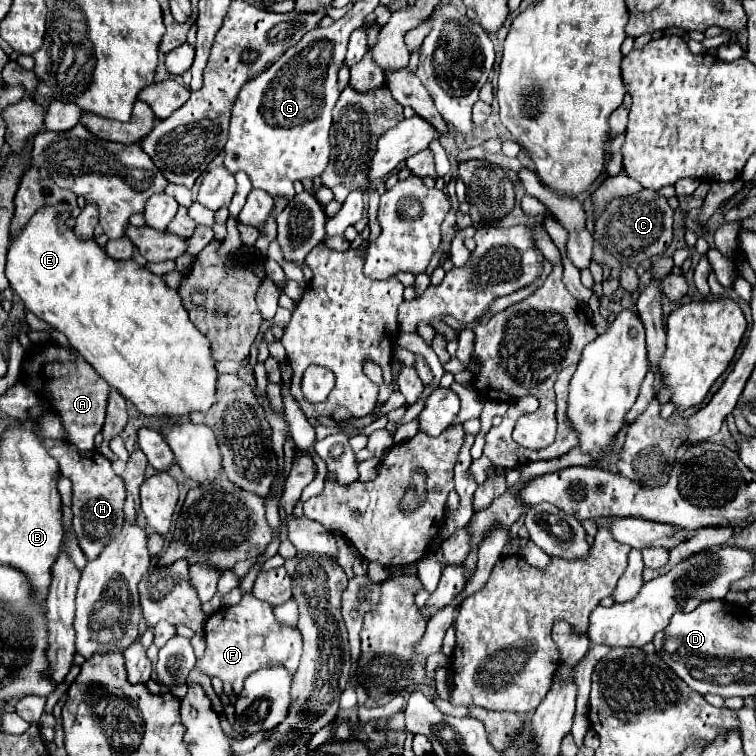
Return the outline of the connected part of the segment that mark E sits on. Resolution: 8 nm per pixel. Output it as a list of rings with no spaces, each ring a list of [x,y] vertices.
[[[46,206],[46,208],[40,208],[30,220],[28,224],[22,226],[22,230],[18,232],[18,236],[12,240],[12,246],[10,246],[10,272],[6,272],[8,280],[10,280],[10,286],[12,290],[20,296],[20,300],[24,302],[26,310],[34,312],[40,320],[48,322],[52,328],[60,330],[66,334],[68,342],[80,352],[80,356],[112,386],[116,388],[124,398],[128,398],[142,414],[146,416],[168,416],[168,418],[178,418],[178,416],[184,416],[184,414],[190,414],[194,410],[198,412],[208,412],[208,408],[214,404],[214,392],[216,392],[216,378],[218,378],[218,372],[214,368],[214,360],[210,356],[210,342],[206,340],[204,334],[198,332],[198,328],[190,322],[188,318],[188,312],[182,304],[182,298],[178,296],[178,292],[174,288],[168,288],[162,280],[162,276],[156,276],[154,272],[150,272],[148,268],[140,266],[136,260],[112,260],[110,256],[106,256],[106,250],[94,240],[82,240],[74,228],[68,228],[66,222],[60,218],[58,210],[54,206]]]

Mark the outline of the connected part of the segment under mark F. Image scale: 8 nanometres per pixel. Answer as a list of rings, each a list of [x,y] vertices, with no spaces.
[[[244,594],[236,606],[214,612],[204,626],[204,632],[208,646],[204,656],[196,662],[196,668],[208,678],[220,678],[222,682],[232,684],[234,692],[240,692],[244,680],[260,668],[280,664],[290,672],[296,672],[302,656],[302,636],[298,628],[278,624],[272,606],[264,604],[252,594]]]

